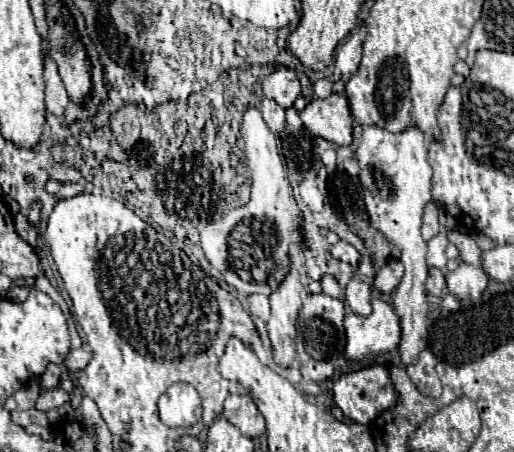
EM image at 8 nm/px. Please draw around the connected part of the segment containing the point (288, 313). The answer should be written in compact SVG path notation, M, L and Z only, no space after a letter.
M296 269L288 273L276 293L270 295L272 317L268 321L268 339L276 365L292 367L296 361L296 319L302 309L302 283Z

